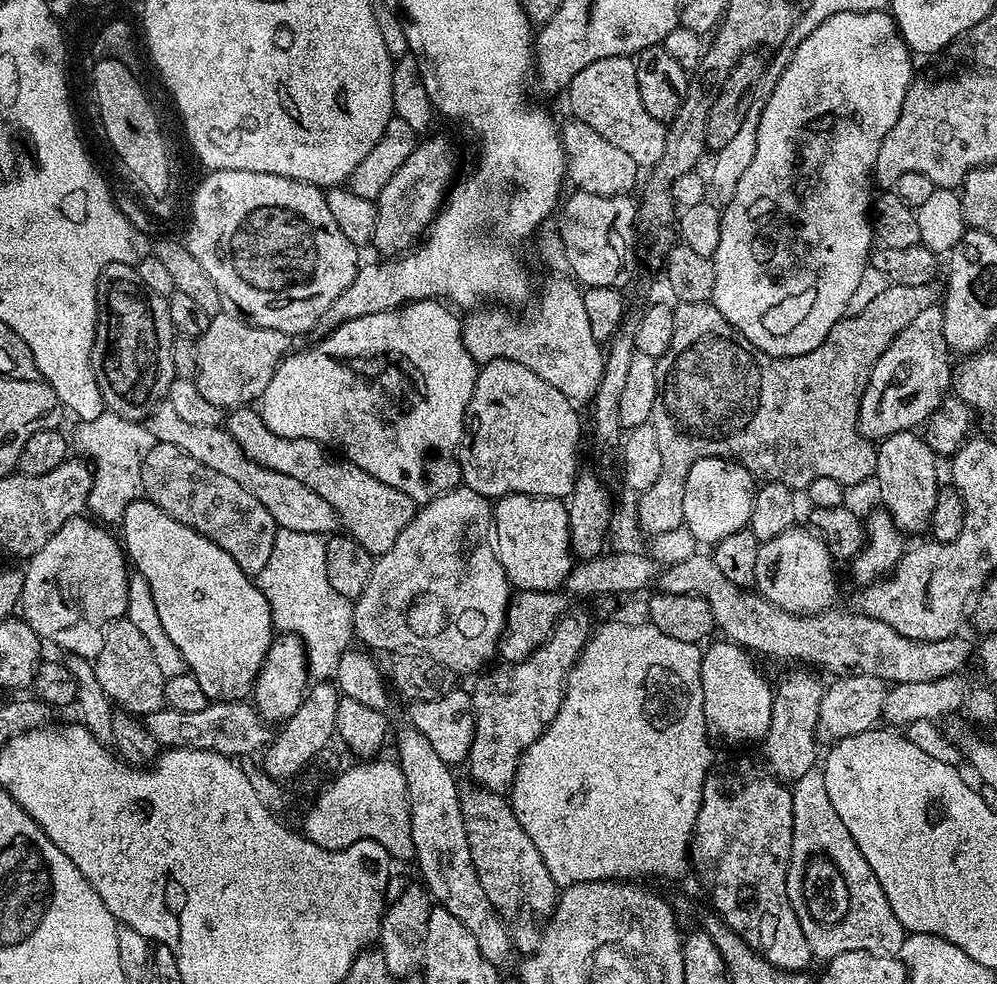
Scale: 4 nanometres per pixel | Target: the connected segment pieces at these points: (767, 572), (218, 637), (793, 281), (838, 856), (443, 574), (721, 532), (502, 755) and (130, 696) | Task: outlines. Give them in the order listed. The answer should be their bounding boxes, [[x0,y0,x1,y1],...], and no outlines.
[[755,527,836,616],[118,498,274,701],[710,10,914,356],[788,767,906,962],[352,486,514,674],[682,458,757,546],[466,610,594,792],[91,618,166,718]]

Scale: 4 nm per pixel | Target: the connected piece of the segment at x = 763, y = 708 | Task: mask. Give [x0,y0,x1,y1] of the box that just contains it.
[700,643,773,744]

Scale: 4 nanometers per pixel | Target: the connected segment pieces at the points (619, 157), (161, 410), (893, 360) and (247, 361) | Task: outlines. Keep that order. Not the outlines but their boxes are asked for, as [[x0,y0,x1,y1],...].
[[560,118,638,196],[146,402,337,534],[856,307,954,442],[196,310,290,410]]

